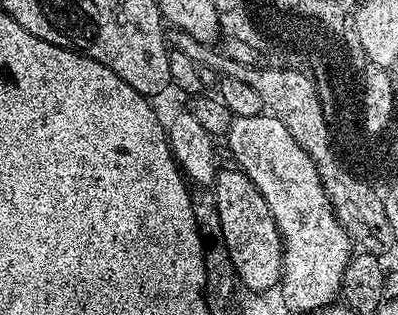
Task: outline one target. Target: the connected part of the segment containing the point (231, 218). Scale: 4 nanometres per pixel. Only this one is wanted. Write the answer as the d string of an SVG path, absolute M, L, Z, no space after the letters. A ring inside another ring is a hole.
M237 166L224 167L212 183L216 210L220 214L220 225L229 253L234 254L239 272L254 290L272 287L274 277L282 269L282 235L268 210L268 202L256 190L256 186Z

